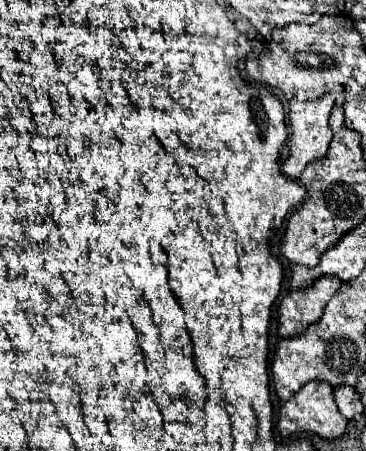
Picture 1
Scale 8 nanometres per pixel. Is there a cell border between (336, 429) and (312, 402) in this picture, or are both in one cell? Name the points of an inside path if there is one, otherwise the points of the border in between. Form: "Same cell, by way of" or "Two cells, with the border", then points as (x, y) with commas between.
Same cell, by way of (326, 415)

